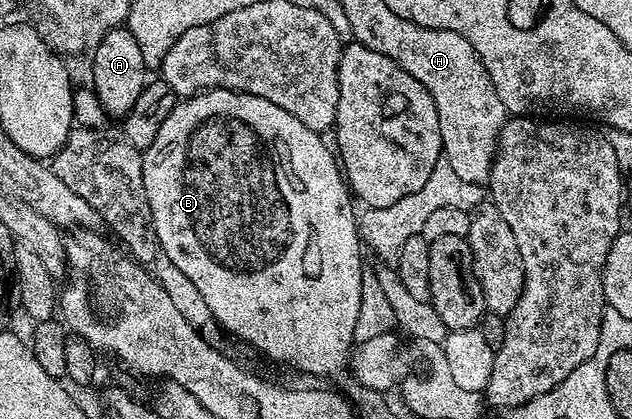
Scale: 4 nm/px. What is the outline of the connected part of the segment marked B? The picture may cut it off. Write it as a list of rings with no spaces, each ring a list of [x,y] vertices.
[[[205,90],[203,94],[194,94],[191,98],[177,101],[176,107],[162,120],[162,128],[158,128],[158,136],[142,152],[142,184],[146,188],[146,200],[150,200],[150,212],[154,220],[156,229],[156,239],[160,242],[160,250],[176,265],[176,270],[184,274],[184,278],[200,293],[200,298],[204,301],[204,306],[216,317],[216,322],[224,330],[229,330],[236,338],[241,338],[248,346],[253,346],[260,354],[265,354],[272,362],[281,362],[284,366],[293,366],[296,370],[301,370],[304,374],[313,374],[320,378],[323,374],[340,374],[346,370],[346,359],[353,349],[356,337],[354,336],[354,324],[358,324],[358,308],[362,304],[362,272],[365,267],[360,263],[360,250],[362,251],[362,239],[358,229],[357,211],[352,211],[352,206],[347,202],[350,199],[350,187],[342,173],[342,167],[334,153],[333,147],[323,142],[321,135],[317,131],[306,128],[298,116],[290,116],[286,108],[278,108],[278,104],[270,104],[270,100],[262,100],[262,96],[250,96],[237,90]]]

